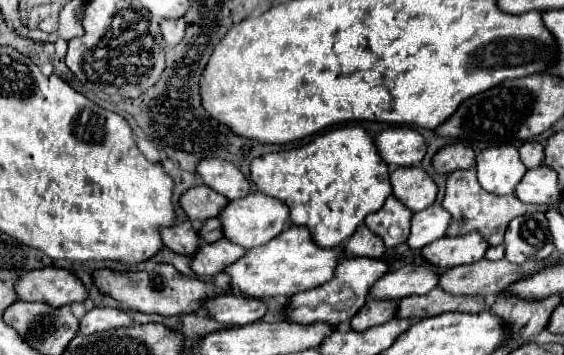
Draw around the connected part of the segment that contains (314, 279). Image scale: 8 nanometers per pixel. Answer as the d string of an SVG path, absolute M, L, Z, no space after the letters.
M288 226L268 244L246 250L246 254L240 260L226 266L224 274L230 276L232 292L240 292L250 298L292 296L328 282L334 276L334 266L342 256L344 256L342 246L330 250L318 248L304 226Z

